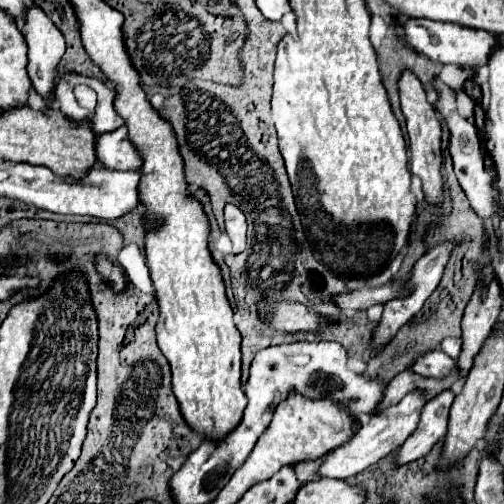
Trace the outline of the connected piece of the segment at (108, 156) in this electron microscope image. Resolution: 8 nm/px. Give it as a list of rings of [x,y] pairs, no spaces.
[[[119,127],[117,131],[103,133],[95,141],[95,151],[103,167],[117,171],[133,171],[141,167],[141,155],[129,141],[127,127]]]

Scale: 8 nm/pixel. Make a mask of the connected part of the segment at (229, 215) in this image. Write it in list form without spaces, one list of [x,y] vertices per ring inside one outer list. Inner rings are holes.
[[[227,205],[225,207],[225,231],[233,243],[233,255],[241,253],[245,249],[247,241],[247,223],[245,215],[239,211],[239,207]]]

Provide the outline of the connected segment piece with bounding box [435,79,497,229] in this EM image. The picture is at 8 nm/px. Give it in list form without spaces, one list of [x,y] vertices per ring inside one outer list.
[[[435,79],[435,91],[437,91],[437,95],[439,95],[439,99],[437,99],[437,103],[435,103],[437,113],[439,113],[439,117],[443,119],[443,123],[445,123],[445,125],[449,127],[449,131],[451,131],[449,153],[451,153],[451,157],[453,157],[455,175],[457,175],[459,185],[463,187],[463,191],[465,191],[465,195],[467,195],[467,199],[469,199],[469,203],[471,203],[471,207],[481,215],[481,219],[483,219],[483,223],[485,223],[485,229],[489,229],[489,225],[491,225],[491,215],[493,215],[495,209],[497,209],[497,191],[493,191],[493,185],[491,185],[491,183],[493,183],[493,177],[485,171],[485,163],[487,163],[487,167],[489,167],[491,159],[485,157],[485,161],[483,161],[483,155],[481,155],[481,139],[479,139],[479,133],[481,133],[481,137],[483,137],[483,125],[485,125],[485,113],[483,113],[481,105],[479,105],[479,101],[481,101],[481,89],[479,89],[473,81],[467,81],[467,83],[465,83],[467,95],[477,101],[477,107],[475,107],[475,125],[477,125],[477,127],[471,125],[467,119],[463,119],[463,117],[457,113],[457,101],[455,101],[457,93],[455,93],[453,89],[449,89],[445,83],[441,83],[441,79]]]

